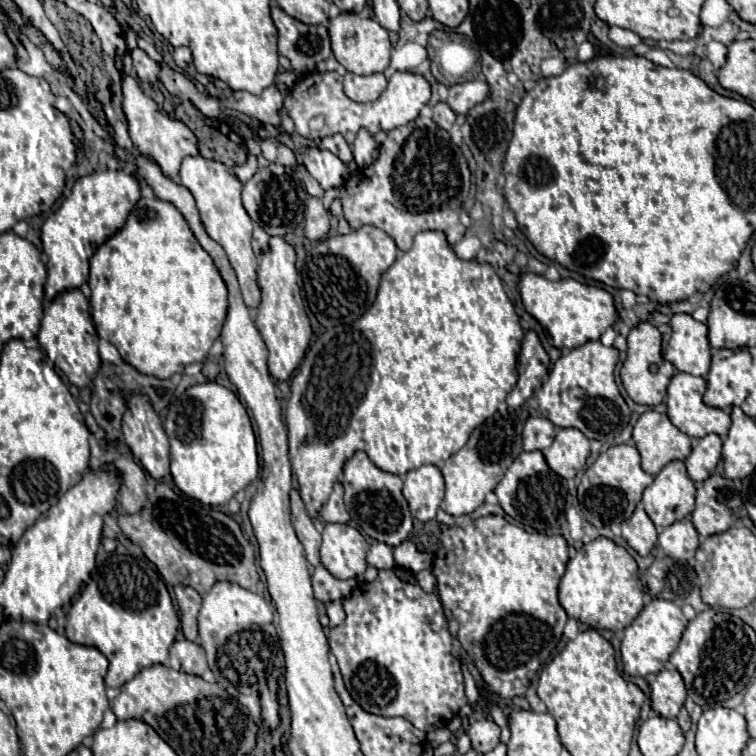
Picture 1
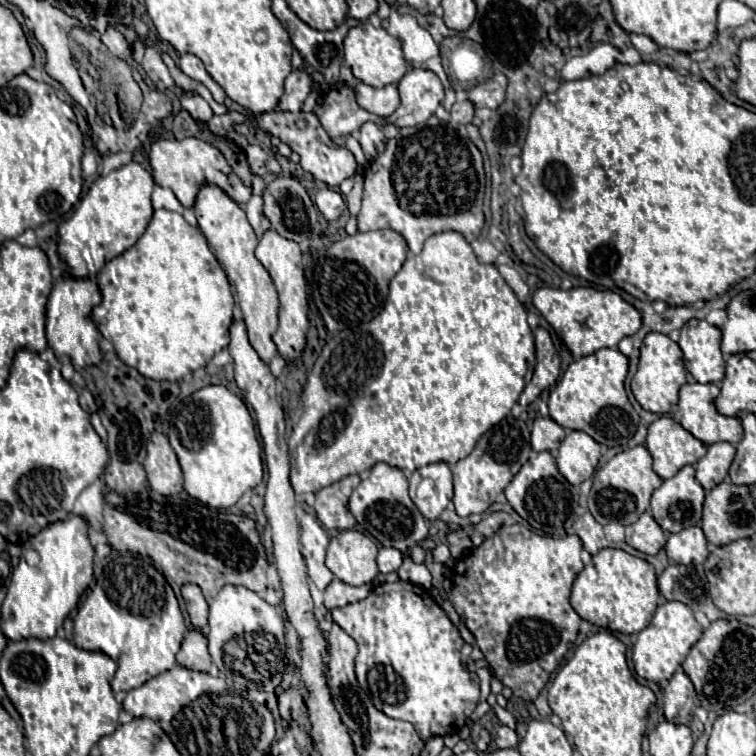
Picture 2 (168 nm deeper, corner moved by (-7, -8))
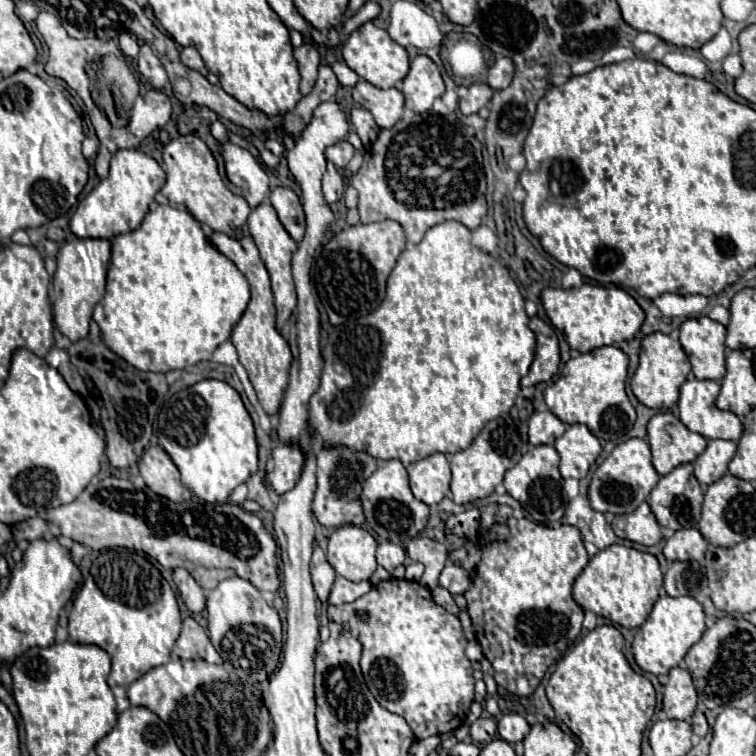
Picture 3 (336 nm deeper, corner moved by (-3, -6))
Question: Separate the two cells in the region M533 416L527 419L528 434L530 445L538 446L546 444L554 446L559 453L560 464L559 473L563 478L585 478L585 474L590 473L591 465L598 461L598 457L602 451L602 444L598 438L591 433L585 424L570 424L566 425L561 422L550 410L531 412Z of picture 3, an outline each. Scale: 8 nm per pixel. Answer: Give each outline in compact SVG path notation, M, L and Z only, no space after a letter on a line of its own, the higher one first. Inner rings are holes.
M550 410L531 412L533 416L527 419L528 434L530 445L538 446L546 444L549 446L555 445L555 439L560 438L566 429L566 424L561 422Z
M585 424L566 425L563 435L555 439L559 453L559 473L563 478L585 478L591 465L598 461L602 444Z

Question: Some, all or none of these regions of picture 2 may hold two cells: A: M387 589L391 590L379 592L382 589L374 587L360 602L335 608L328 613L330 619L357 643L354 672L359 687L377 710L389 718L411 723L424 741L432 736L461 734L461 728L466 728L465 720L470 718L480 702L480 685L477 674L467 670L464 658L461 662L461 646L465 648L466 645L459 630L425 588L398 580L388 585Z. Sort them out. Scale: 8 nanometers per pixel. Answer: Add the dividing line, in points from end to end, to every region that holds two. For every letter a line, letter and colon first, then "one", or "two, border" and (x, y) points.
A: one

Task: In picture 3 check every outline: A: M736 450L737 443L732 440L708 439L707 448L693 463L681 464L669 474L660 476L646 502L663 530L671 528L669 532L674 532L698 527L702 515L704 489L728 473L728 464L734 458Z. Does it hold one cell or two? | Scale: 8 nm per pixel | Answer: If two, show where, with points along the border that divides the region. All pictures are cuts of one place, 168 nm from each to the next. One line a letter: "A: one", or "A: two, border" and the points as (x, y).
A: two, border (692, 463), (694, 477), (704, 488)

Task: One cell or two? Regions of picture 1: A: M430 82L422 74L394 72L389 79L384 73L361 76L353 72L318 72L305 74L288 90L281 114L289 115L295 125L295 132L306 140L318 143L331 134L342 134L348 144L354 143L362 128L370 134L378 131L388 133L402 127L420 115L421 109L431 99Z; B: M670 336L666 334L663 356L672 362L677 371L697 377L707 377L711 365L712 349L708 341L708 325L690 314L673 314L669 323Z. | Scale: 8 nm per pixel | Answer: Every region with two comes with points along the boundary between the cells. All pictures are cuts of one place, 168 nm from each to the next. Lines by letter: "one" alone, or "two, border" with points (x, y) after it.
A: two, border (343, 74), (343, 91), (352, 99), (359, 101), (374, 100), (383, 92), (387, 79)
B: one

